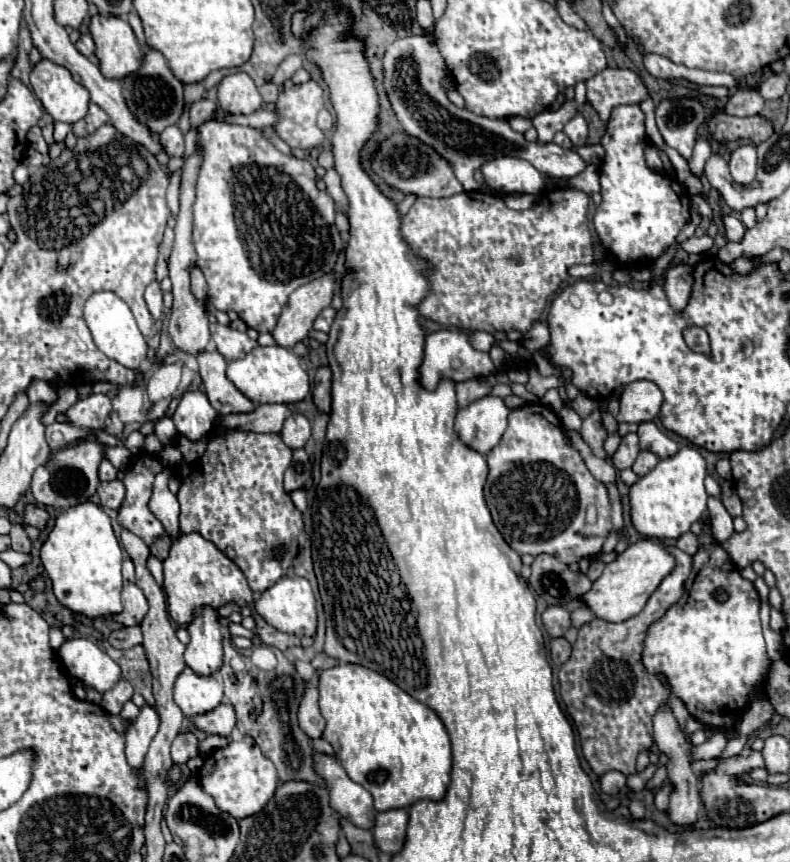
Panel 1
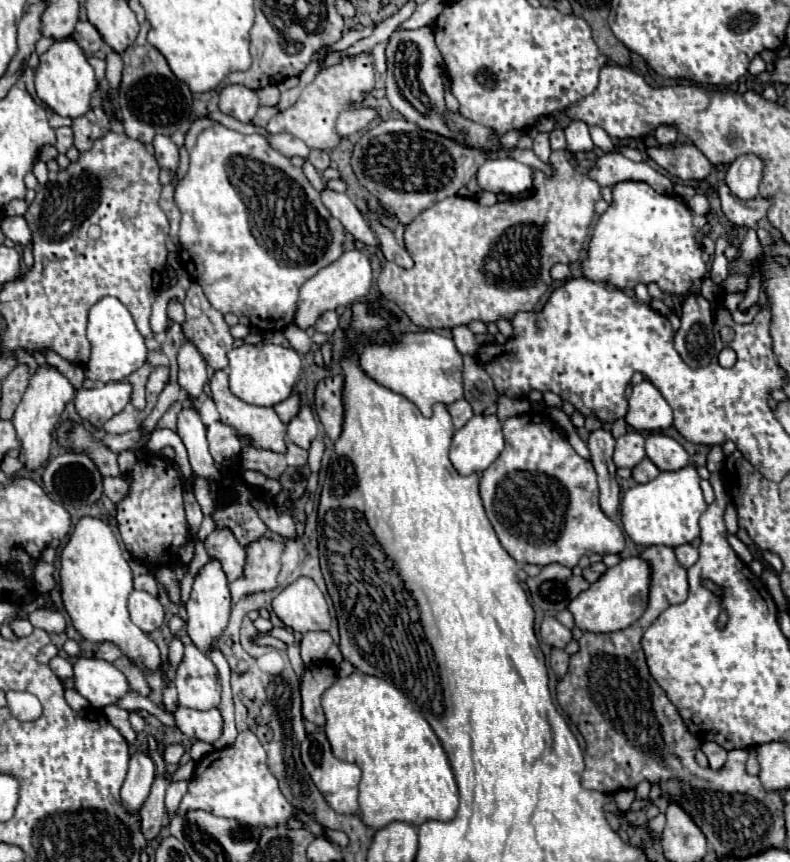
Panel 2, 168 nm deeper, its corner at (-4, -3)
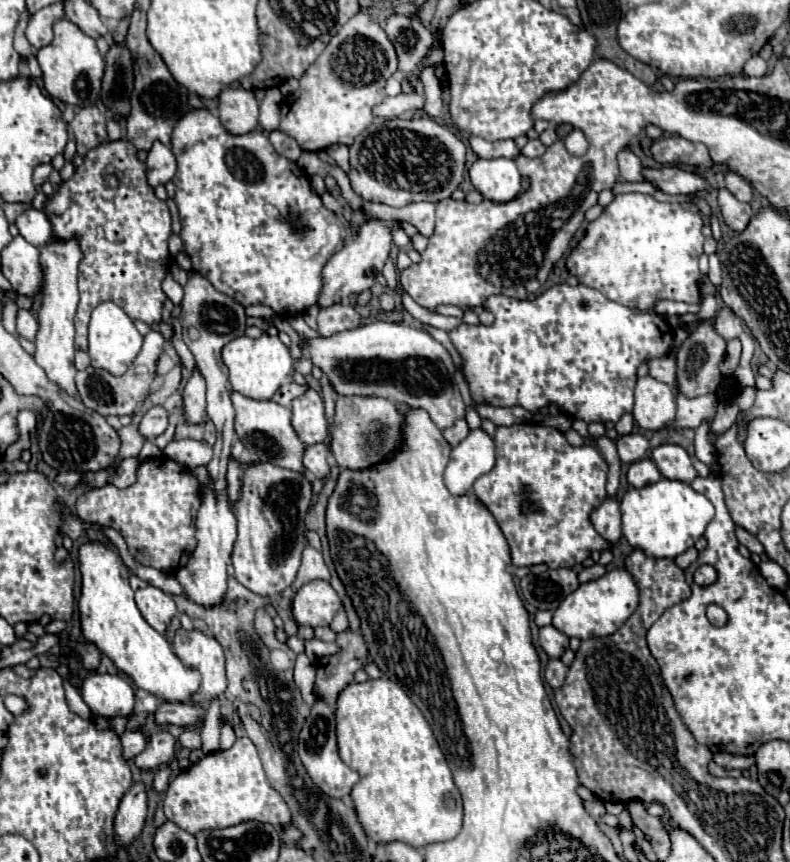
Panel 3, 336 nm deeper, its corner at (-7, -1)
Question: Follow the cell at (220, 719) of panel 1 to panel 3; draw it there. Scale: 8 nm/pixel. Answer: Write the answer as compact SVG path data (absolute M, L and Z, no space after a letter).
M164 702L154 712L154 722L158 726L188 726L198 722L202 716L202 708L198 704L172 704Z

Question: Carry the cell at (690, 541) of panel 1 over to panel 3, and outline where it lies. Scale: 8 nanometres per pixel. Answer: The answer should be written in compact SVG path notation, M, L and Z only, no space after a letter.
M690 548L690 550L682 552L680 556L676 556L676 558L674 558L674 562L676 562L676 566L678 566L678 568L686 570L686 568L696 560L696 558L698 558L698 550L696 550L696 548Z

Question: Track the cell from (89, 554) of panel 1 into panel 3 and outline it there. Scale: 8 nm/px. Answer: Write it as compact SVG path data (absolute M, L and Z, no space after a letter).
M86 542L80 548L82 594L78 600L82 634L106 654L120 672L130 676L134 684L148 694L166 702L190 704L200 688L200 674L196 668L186 666L172 650L164 634L156 632L140 614L134 602L134 590L128 584L128 568L120 556L100 542Z

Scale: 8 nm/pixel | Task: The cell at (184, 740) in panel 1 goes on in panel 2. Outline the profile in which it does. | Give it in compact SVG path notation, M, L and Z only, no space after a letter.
M173 743L165 746L165 752L163 752L163 758L167 764L179 764L181 756L185 754L185 746L178 743Z

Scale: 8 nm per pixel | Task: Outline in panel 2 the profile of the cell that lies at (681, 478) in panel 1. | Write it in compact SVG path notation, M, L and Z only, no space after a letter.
M687 464L685 468L679 468L679 470L661 472L651 482L633 484L625 492L621 502L623 528L629 534L629 538L639 546L665 544L673 548L697 538L699 518L707 510L699 482L701 478L697 474L697 468L693 464Z

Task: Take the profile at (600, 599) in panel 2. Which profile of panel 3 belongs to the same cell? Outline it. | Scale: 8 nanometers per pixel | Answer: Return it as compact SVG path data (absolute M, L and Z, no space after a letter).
M616 568L606 572L602 578L594 582L580 584L578 590L568 594L554 610L552 626L564 632L568 638L574 636L586 640L592 636L610 636L626 622L626 618L636 610L636 606L638 606L638 588L632 576L624 568Z

